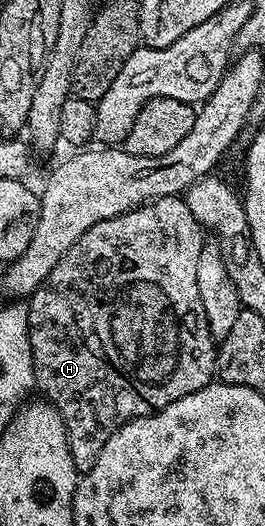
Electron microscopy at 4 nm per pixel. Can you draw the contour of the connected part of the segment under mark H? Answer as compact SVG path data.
M183 196L159 197L122 215L94 223L94 227L90 227L74 243L74 247L70 247L70 251L66 251L66 255L58 259L58 267L54 267L54 271L50 271L50 275L46 275L44 282L32 292L31 297L27 298L28 338L32 352L34 385L37 390L40 388L44 392L41 394L51 401L58 415L62 415L62 423L66 427L66 439L70 443L70 455L74 459L77 474L83 475L86 471L90 471L90 467L94 467L94 459L102 455L106 439L110 439L110 435L121 429L127 421L148 417L151 413L170 407L170 403L182 399L182 395L190 395L202 387L213 384L218 345L212 340L206 313L202 309L202 295L198 295L198 259L200 252L206 247L203 235L205 236L202 226L194 219Z

